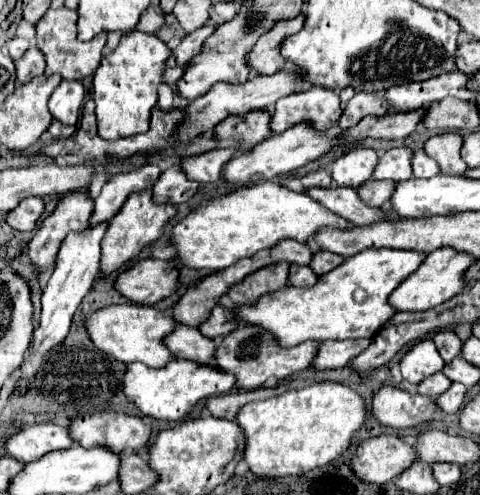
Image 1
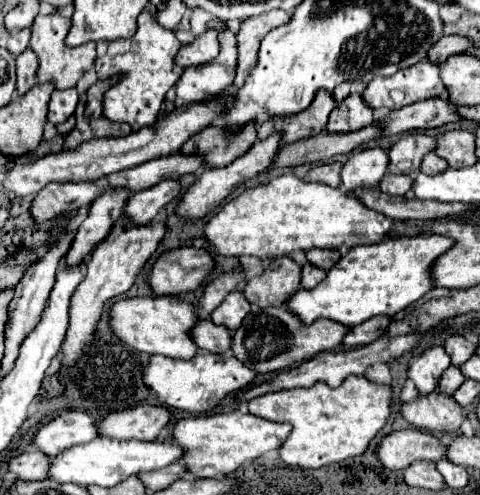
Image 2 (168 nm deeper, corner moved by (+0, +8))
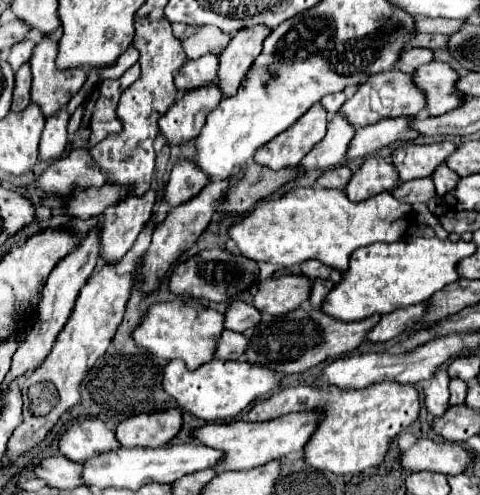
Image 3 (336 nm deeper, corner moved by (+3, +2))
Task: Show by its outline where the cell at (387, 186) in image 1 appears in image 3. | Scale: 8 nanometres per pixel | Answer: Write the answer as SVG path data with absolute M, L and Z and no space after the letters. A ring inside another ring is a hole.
M418 178L412 182L404 182L400 184L400 188L396 188L392 192L392 196L396 196L400 202L408 202L408 204L428 204L430 200L436 198L436 188L432 178Z

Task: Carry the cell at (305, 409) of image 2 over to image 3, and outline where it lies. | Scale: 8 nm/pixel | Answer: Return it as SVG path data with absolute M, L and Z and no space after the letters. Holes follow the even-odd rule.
M380 382L364 390L332 388L330 392L318 392L314 386L296 386L284 388L270 398L256 402L248 412L248 420L272 420L288 412L302 412L314 408L324 408L324 420L306 444L304 458L312 468L346 476L374 470L384 462L392 438L418 420L420 394L414 384L400 382Z

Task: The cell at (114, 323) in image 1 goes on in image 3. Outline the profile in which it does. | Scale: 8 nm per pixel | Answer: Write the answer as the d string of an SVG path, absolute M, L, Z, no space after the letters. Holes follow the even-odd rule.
M176 298L172 302L158 302L150 306L144 322L132 332L132 338L138 346L146 348L150 354L174 360L182 358L188 370L200 368L200 364L210 362L214 358L214 348L224 332L224 314L212 308L202 306L198 300L182 300Z

